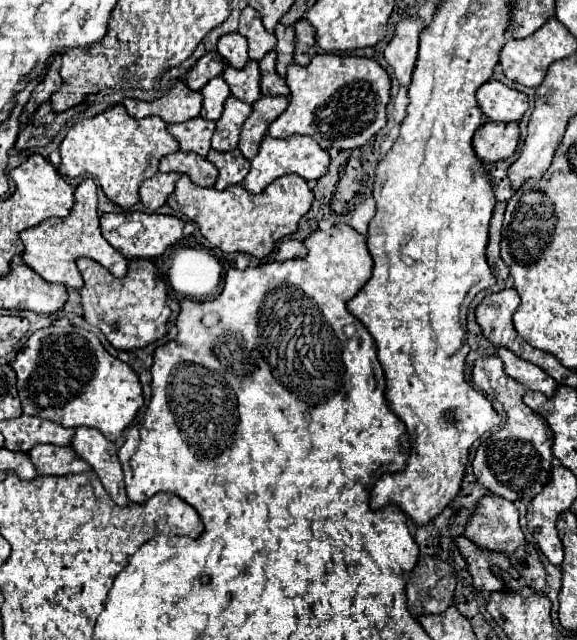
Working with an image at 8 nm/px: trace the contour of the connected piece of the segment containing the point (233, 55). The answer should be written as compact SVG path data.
M228 33L218 39L218 53L228 61L228 65L240 69L248 63L248 41L240 33Z

